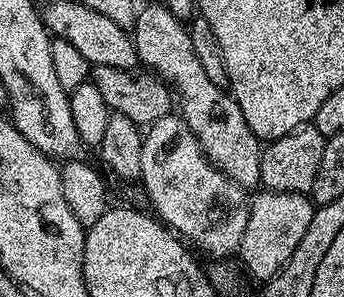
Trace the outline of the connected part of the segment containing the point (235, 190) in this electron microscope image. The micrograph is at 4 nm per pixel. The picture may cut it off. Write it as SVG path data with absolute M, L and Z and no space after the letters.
M170 113L147 124L143 136L139 182L144 183L144 191L152 202L151 210L160 222L197 252L212 255L208 257L228 257L231 251L239 252L246 233L249 192L204 154L202 145L179 114Z

